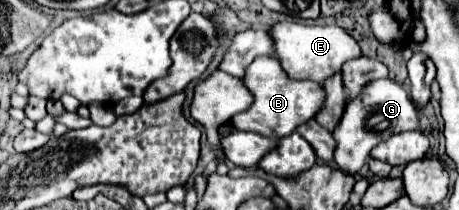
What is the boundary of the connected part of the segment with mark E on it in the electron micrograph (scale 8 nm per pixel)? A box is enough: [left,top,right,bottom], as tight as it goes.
[272,21,362,84]

